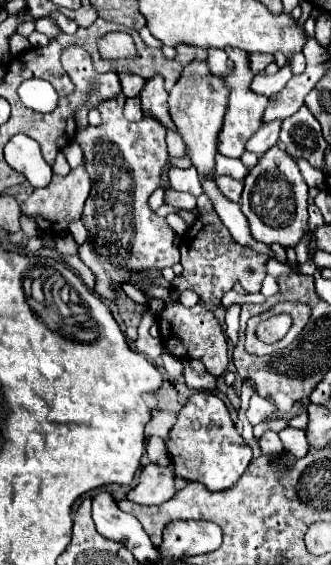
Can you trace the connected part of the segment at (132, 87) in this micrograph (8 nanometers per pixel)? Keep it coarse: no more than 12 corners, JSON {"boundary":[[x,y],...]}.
{"boundary":[[120,75],[126,97],[138,97],[146,81],[138,75]]}

